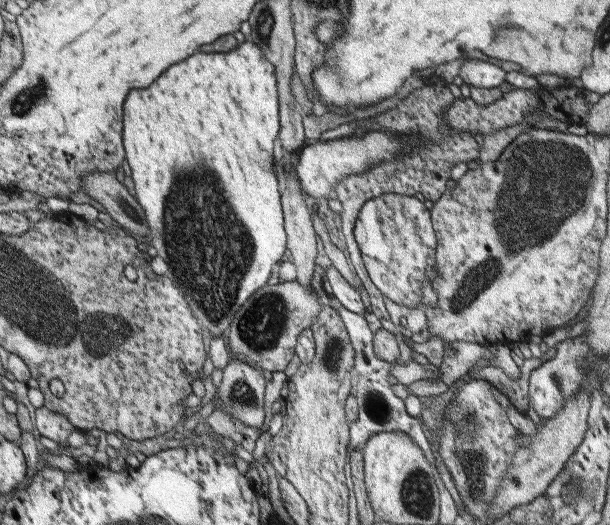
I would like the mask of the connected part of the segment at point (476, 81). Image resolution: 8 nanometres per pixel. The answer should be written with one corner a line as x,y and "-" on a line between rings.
478,59
465,60
458,79
458,83
478,88
496,88
504,84
504,81
506,81
506,71

